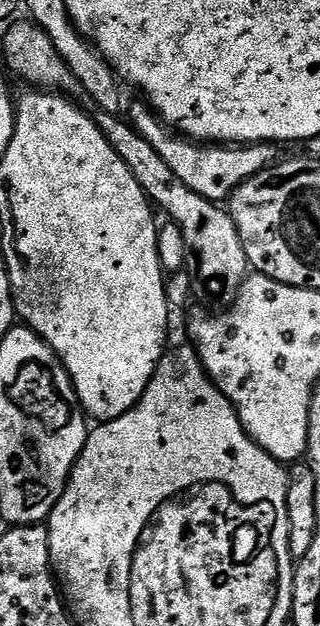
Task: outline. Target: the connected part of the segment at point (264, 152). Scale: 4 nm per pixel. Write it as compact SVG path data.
M140 102L131 108L130 123L165 158L169 170L189 186L197 194L207 200L223 202L230 197L235 189L239 188L246 180L253 178L259 172L276 163L276 149L270 144L249 144L246 146L212 146L196 142L176 134L168 125L164 124L146 103Z

